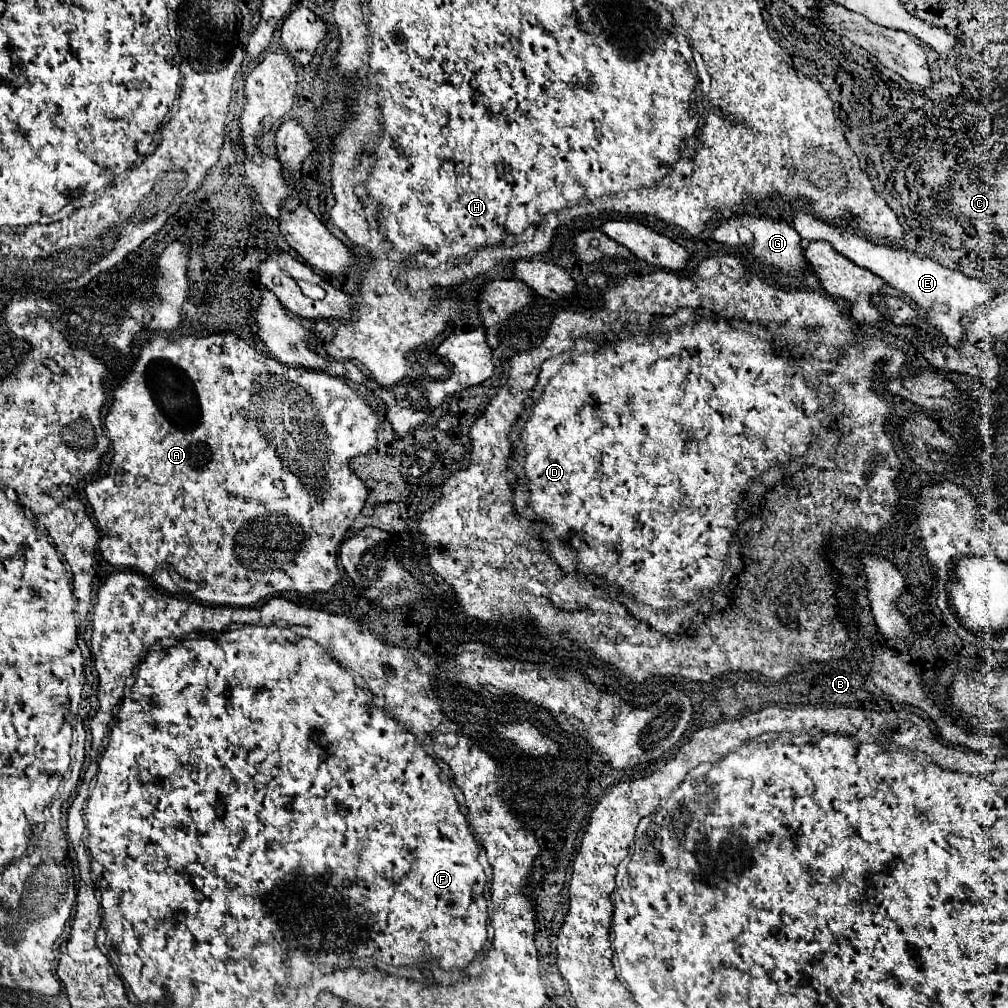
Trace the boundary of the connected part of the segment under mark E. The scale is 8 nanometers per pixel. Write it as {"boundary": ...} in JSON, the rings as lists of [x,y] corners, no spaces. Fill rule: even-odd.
{"boundary":[[[795,211],[793,213],[793,225],[795,225],[795,231],[801,235],[801,239],[831,243],[833,249],[839,251],[841,255],[845,255],[849,261],[853,261],[855,265],[875,273],[885,283],[893,285],[897,291],[901,291],[911,301],[915,301],[925,311],[923,313],[925,319],[933,327],[937,327],[945,335],[947,343],[953,345],[953,347],[959,347],[959,343],[965,341],[963,325],[959,323],[963,319],[963,315],[967,311],[973,311],[973,309],[981,307],[985,303],[985,299],[991,299],[991,291],[989,291],[991,283],[989,281],[967,277],[961,271],[943,267],[937,261],[933,261],[929,257],[921,257],[911,249],[899,249],[899,247],[893,247],[893,245],[873,243],[865,237],[859,237],[855,231],[851,233],[847,227],[829,225],[829,223],[817,219],[817,217],[813,217],[811,213],[805,213],[805,211]],[[985,287],[987,287],[987,295],[983,299],[981,289],[985,289]]]}

